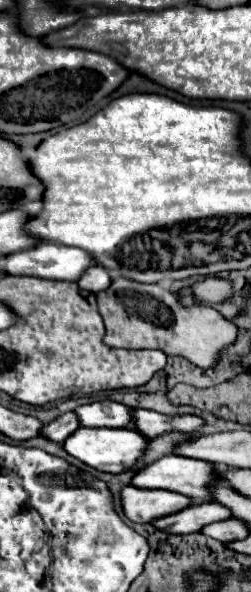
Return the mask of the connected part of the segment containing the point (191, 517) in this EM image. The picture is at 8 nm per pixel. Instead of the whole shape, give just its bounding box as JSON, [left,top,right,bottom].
[153,502,231,534]

